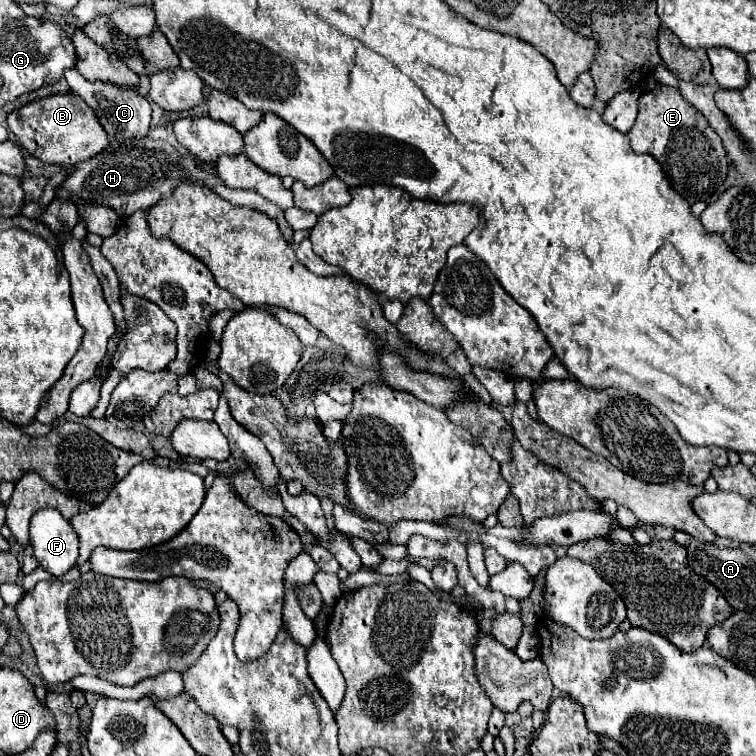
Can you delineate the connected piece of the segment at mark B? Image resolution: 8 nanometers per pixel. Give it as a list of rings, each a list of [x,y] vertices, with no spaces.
[[[73,92],[51,94],[21,106],[7,116],[7,126],[15,134],[19,146],[25,148],[31,156],[47,164],[59,164],[63,168],[97,156],[109,144],[109,136],[101,128],[95,110],[89,108],[83,98]]]

